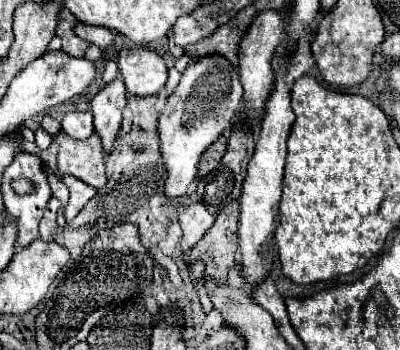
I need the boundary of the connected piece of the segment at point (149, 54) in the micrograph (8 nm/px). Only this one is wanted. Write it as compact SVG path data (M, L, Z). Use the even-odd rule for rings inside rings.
M129 48L119 54L119 72L135 96L155 96L167 82L165 60L147 48Z

